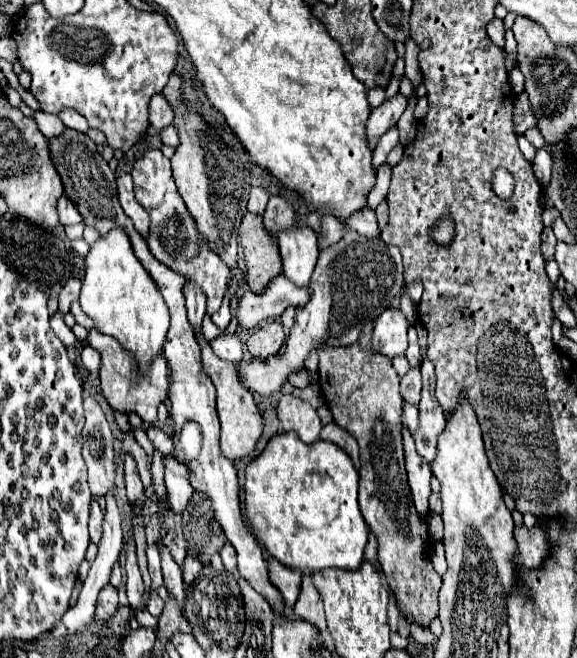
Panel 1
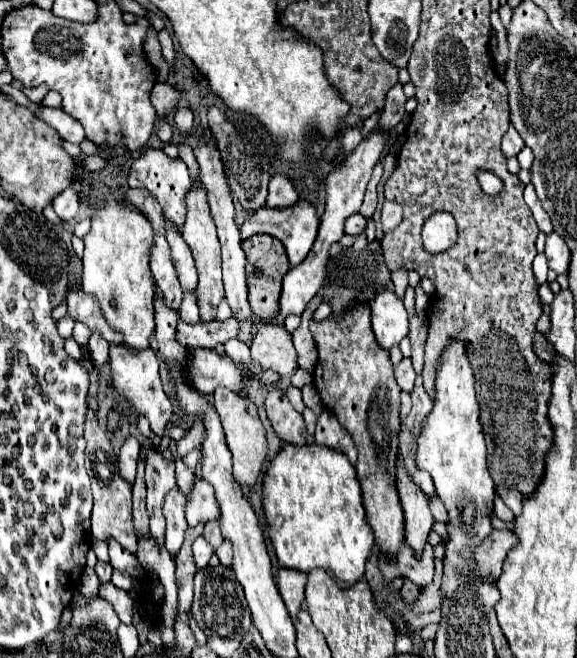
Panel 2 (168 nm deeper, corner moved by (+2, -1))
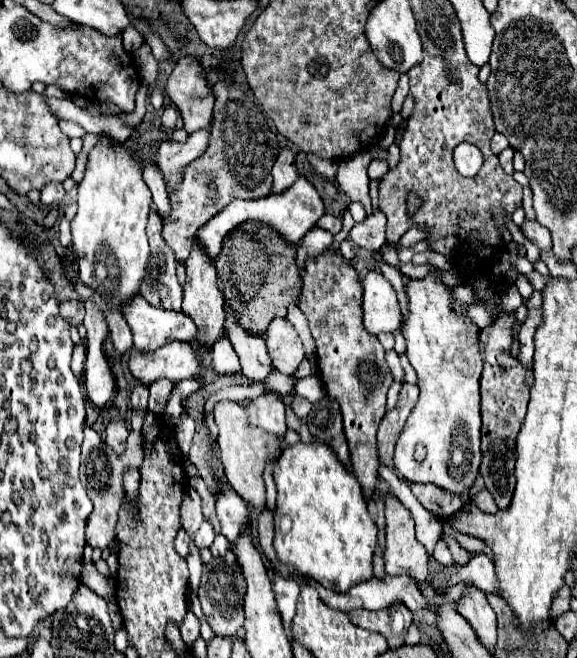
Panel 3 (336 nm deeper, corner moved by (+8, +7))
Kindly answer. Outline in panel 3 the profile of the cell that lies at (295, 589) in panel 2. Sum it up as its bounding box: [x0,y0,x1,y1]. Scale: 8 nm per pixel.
[273,574,299,632]

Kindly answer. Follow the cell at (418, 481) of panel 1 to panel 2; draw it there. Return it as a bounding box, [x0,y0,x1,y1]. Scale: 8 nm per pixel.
[397,462,433,556]

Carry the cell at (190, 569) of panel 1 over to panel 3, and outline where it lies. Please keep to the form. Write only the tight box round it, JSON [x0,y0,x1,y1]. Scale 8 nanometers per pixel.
[195,522,215,548]

